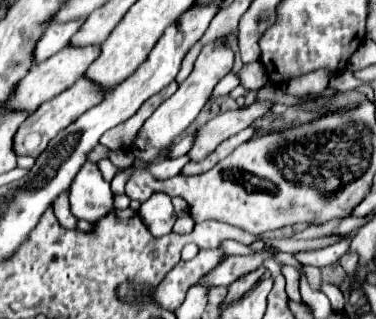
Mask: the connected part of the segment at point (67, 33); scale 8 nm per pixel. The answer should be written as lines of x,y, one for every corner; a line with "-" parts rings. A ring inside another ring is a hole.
77,20
71,24
59,24
55,28
47,28
45,34
41,36
41,40
33,48
33,60
43,62
43,60
51,58
53,54
57,54
59,50
63,50
69,44
71,36
79,30
81,24
83,24
83,20

